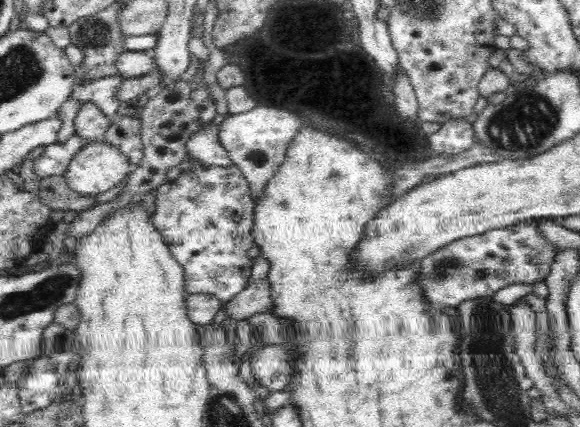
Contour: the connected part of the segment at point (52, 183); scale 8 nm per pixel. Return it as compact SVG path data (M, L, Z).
M47 175L40 178L39 194L42 202L54 211L63 209L65 212L74 210L77 212L92 209L98 204L96 196L87 196L76 193L70 189L64 176Z

